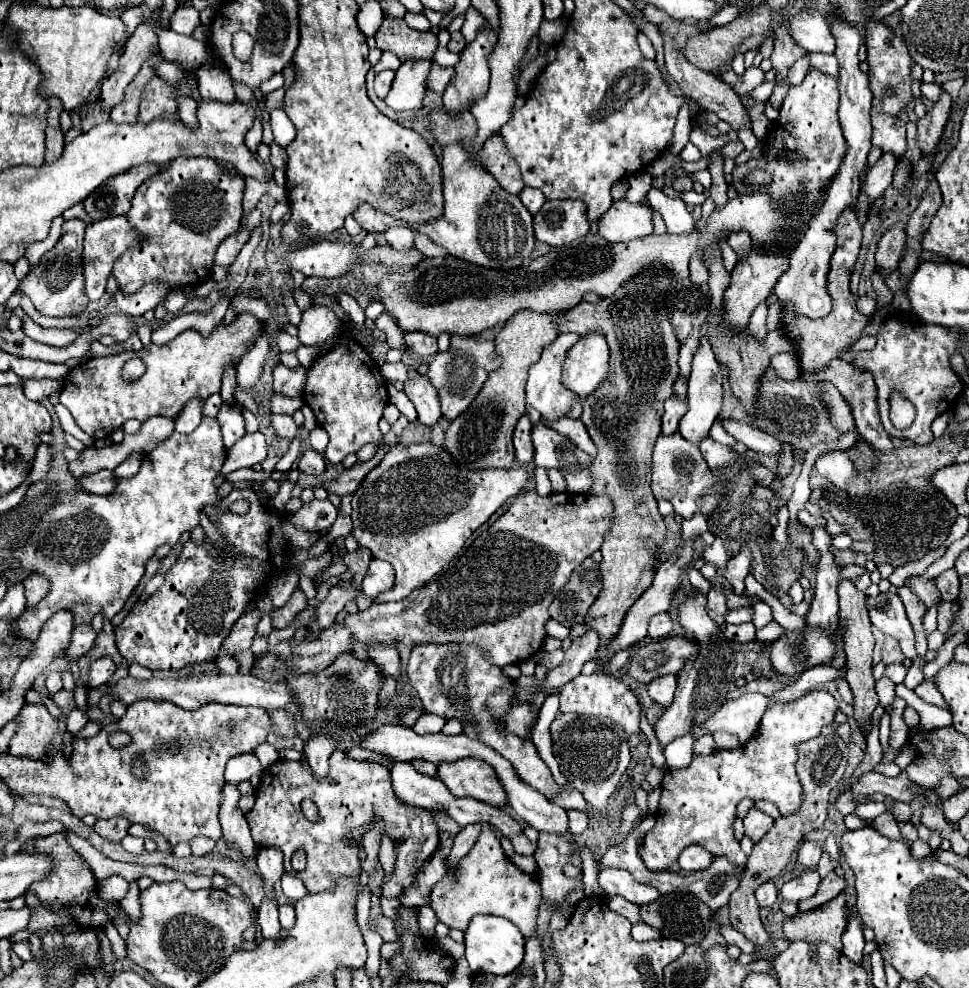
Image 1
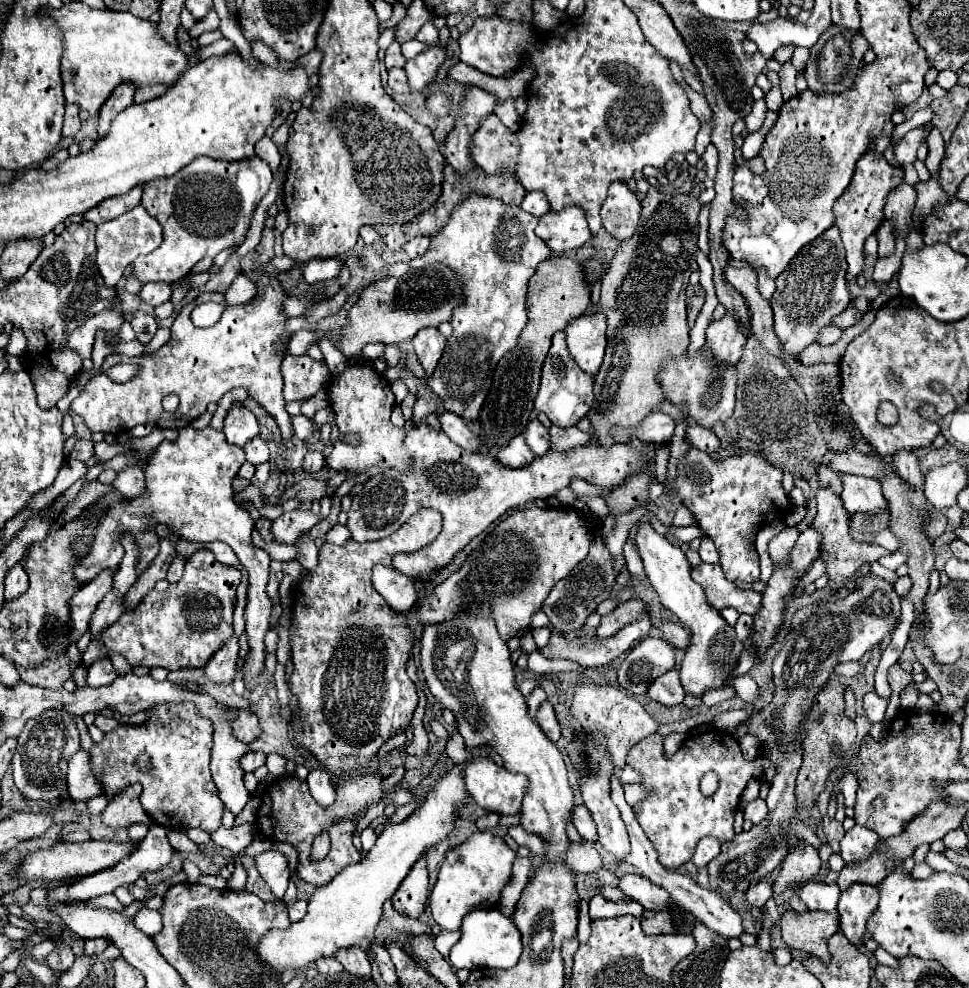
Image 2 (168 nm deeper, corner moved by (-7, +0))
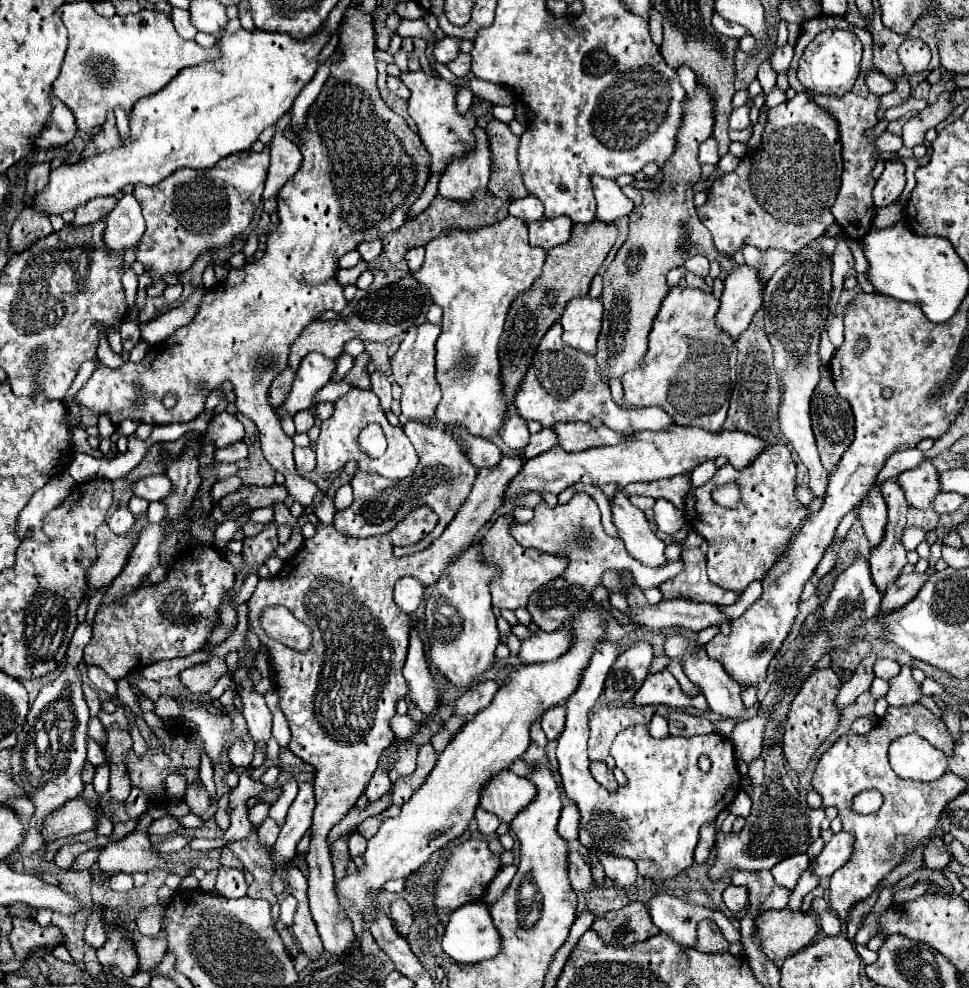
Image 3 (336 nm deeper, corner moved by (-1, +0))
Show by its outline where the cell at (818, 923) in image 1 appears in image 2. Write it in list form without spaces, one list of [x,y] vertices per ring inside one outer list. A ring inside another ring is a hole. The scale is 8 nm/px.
[[[787,911],[781,917],[781,935],[787,947],[815,955],[829,963],[827,941],[839,931],[837,911]]]

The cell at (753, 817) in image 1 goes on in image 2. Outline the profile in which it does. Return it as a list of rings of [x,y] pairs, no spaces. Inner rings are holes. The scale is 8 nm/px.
[[[759,797],[759,799],[755,799],[755,801],[751,801],[747,807],[745,807],[745,819],[749,819],[753,825],[757,825],[757,823],[761,823],[765,817],[767,817],[767,805],[765,805],[765,801]]]

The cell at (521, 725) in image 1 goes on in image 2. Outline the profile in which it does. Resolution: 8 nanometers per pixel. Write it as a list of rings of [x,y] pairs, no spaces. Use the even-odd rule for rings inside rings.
[[[543,701],[543,705],[537,709],[537,725],[541,727],[541,731],[555,743],[561,737],[561,729],[559,723],[555,719],[555,711],[553,705],[549,701]]]

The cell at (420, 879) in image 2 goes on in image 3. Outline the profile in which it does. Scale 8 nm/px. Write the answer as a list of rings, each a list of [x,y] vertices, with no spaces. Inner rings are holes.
[[[397,899],[391,903],[391,919],[395,921],[397,931],[405,937],[413,925],[413,911],[405,899]]]

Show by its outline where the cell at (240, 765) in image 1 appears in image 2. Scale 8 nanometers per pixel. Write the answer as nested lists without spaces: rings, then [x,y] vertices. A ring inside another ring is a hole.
[[[249,751],[243,755],[243,759],[239,759],[239,767],[245,773],[253,773],[255,769],[265,765],[265,753],[263,751]]]

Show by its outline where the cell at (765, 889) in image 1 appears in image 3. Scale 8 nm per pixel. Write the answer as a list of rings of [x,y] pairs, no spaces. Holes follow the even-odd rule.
[[[729,885],[723,891],[723,901],[725,901],[725,905],[727,905],[727,909],[731,913],[737,913],[737,911],[741,911],[747,905],[747,889],[745,887]]]

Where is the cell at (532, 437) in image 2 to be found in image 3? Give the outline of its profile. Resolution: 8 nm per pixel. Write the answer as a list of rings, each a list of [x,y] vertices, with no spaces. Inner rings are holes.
[[[511,413],[501,429],[501,439],[509,449],[523,449],[529,443],[529,429],[527,429],[527,421],[521,419],[517,413]]]

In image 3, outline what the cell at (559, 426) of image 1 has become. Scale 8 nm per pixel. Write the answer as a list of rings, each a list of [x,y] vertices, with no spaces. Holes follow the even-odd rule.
[[[543,429],[543,431],[531,435],[529,445],[525,445],[525,449],[521,449],[519,455],[525,457],[525,459],[531,459],[531,457],[537,457],[537,455],[549,451],[553,445],[557,445],[555,433],[551,429]]]

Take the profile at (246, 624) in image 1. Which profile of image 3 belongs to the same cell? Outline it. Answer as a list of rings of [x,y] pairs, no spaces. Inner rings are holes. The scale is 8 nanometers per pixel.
[[[211,657],[205,663],[193,665],[177,675],[179,683],[189,691],[189,693],[207,693],[219,677],[227,673],[225,659],[221,657]]]

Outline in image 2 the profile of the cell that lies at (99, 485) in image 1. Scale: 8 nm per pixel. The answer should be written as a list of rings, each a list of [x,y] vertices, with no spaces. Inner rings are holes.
[[[129,465],[117,473],[117,479],[111,483],[125,499],[135,499],[145,491],[145,475],[141,465]]]

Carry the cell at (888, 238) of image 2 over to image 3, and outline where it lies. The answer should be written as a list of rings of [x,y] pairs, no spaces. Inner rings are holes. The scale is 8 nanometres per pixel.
[[[893,203],[893,205],[887,205],[883,209],[879,209],[875,213],[875,219],[873,219],[873,225],[877,227],[889,227],[891,223],[897,223],[903,219],[903,205],[901,203]]]

